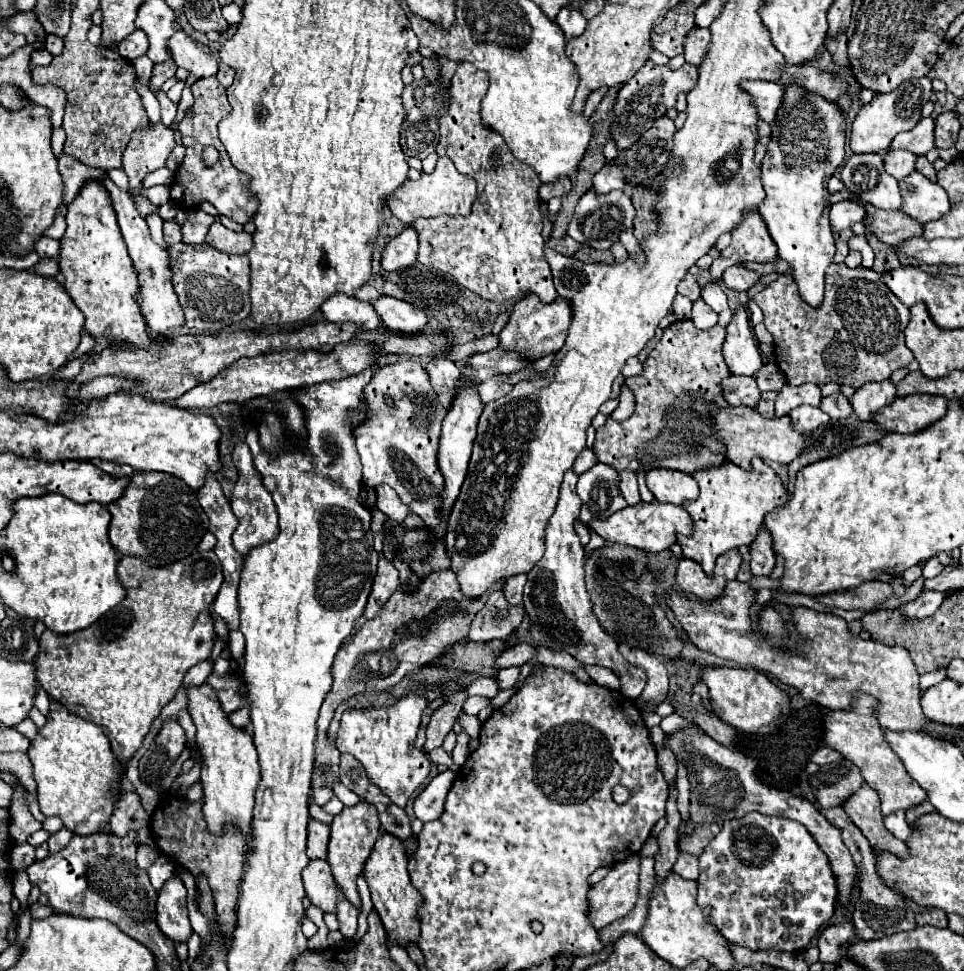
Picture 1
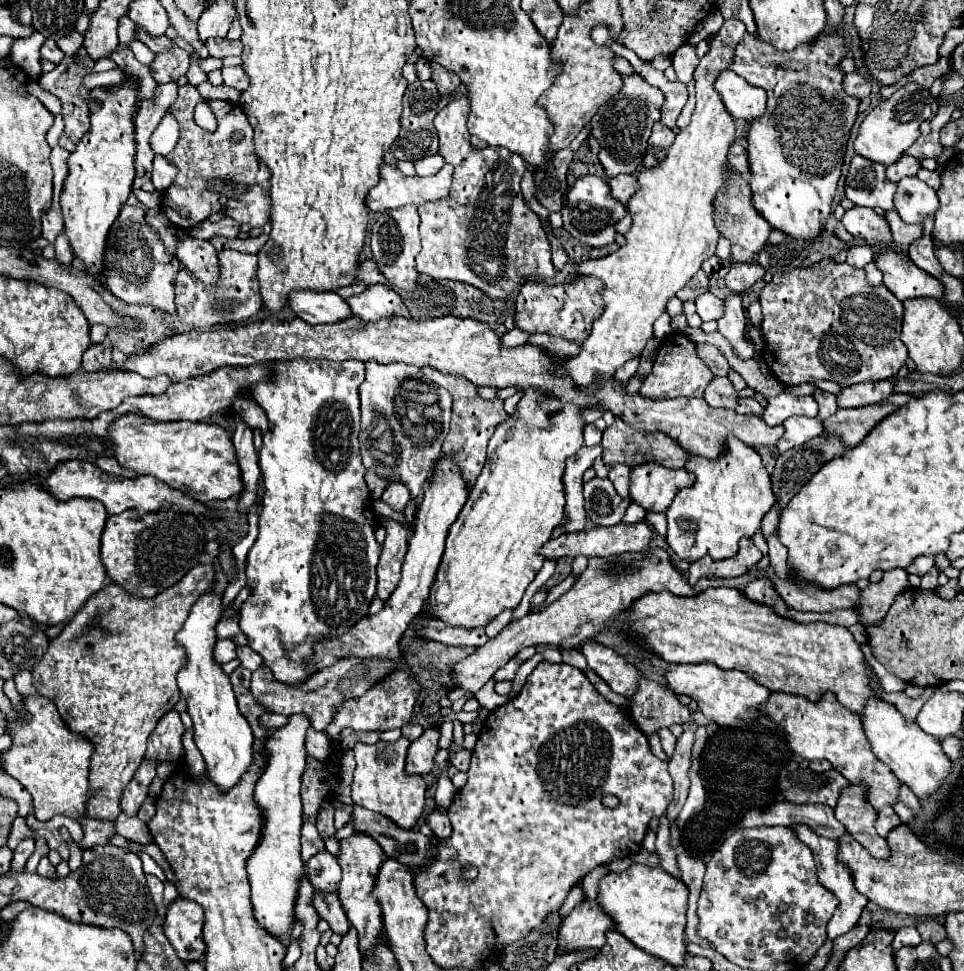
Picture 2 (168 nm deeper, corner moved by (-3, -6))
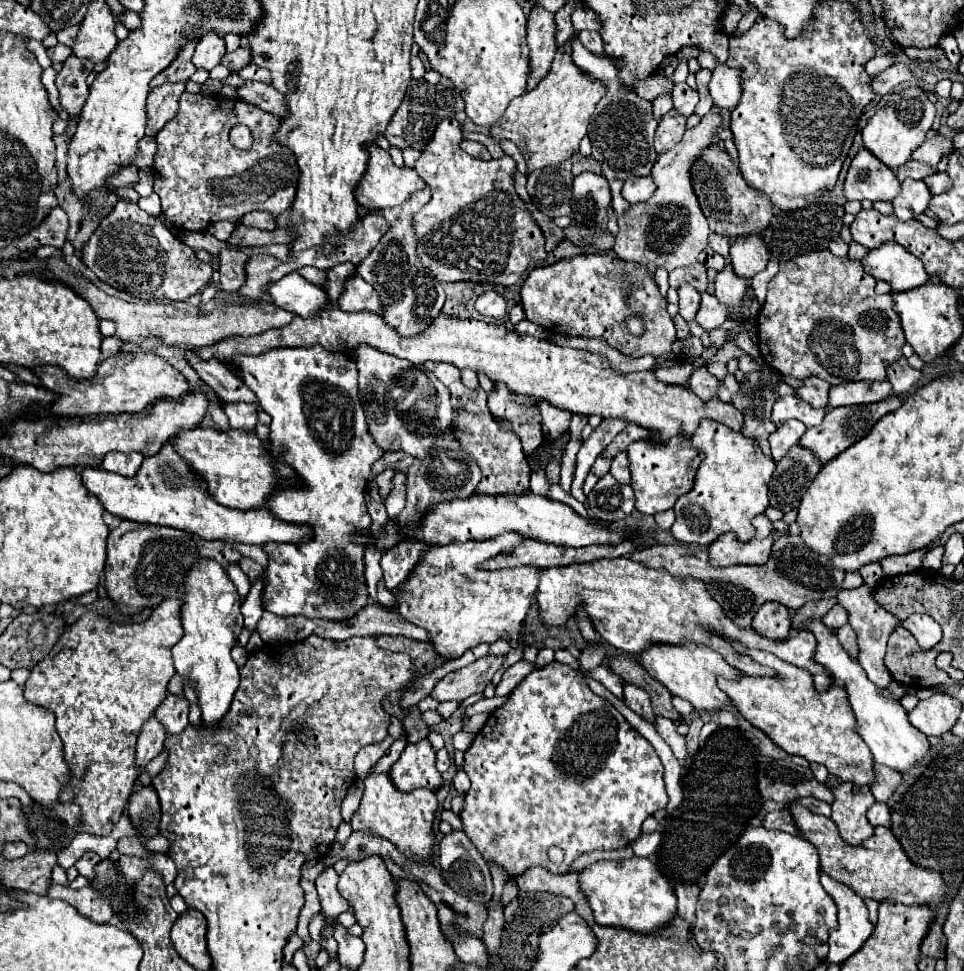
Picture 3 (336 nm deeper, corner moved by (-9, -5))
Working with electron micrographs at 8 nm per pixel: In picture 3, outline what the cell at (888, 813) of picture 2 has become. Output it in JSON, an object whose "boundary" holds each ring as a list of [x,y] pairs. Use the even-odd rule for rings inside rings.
{"boundary":[[[875,803],[875,805],[867,811],[867,817],[869,817],[869,823],[871,823],[873,827],[879,827],[879,825],[891,827],[891,811],[889,811],[889,807],[883,805],[883,803]]]}

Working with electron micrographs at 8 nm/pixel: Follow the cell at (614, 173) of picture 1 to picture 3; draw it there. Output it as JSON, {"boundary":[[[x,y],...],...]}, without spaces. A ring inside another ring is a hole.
{"boundary":[[[631,177],[623,185],[623,199],[627,199],[631,205],[639,201],[647,201],[655,193],[655,183],[651,177]]]}

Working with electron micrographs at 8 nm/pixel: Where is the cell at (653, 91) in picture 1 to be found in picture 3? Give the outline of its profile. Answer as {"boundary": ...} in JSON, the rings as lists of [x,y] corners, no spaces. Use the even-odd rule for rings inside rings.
{"boundary":[[[581,41],[573,43],[573,59],[575,65],[579,65],[587,75],[593,75],[595,79],[601,79],[607,85],[607,95],[597,103],[591,127],[589,127],[589,139],[593,145],[593,159],[597,159],[603,167],[603,175],[611,185],[613,193],[613,213],[619,219],[631,205],[621,197],[623,181],[631,175],[649,175],[653,163],[657,161],[657,153],[653,149],[653,135],[657,129],[657,119],[653,115],[653,103],[647,99],[641,99],[635,91],[627,89],[621,79],[617,67],[605,59],[593,55],[589,49],[581,45]]]}

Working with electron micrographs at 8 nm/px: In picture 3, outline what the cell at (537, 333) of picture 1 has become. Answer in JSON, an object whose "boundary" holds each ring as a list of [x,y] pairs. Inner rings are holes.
{"boundary":[[[577,255],[549,267],[533,269],[521,287],[521,303],[527,319],[543,329],[579,337],[601,337],[631,357],[643,357],[647,353],[663,357],[671,353],[677,341],[675,325],[667,313],[667,301],[659,295],[653,277],[647,275],[643,267],[619,263],[619,259],[609,255]],[[631,307],[647,315],[647,335],[643,335],[643,339],[627,335],[623,327],[623,319]]]}

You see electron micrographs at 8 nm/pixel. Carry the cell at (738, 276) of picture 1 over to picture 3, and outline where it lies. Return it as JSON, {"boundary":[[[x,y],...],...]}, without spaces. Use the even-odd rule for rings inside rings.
{"boundary":[[[753,235],[751,239],[735,239],[731,241],[731,265],[737,277],[751,281],[753,275],[761,273],[767,267],[769,253],[761,239],[761,235]]]}

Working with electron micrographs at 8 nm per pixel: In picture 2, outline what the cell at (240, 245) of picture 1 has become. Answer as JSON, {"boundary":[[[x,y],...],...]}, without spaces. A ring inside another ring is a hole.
{"boundary":[[[267,234],[253,236],[253,238],[223,238],[223,236],[213,236],[209,242],[215,246],[215,250],[237,250],[245,254],[257,254],[261,246],[267,242]]]}

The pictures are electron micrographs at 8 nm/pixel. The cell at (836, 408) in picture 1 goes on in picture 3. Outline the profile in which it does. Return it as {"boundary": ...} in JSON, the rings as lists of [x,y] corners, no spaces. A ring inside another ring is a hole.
{"boundary":[[[809,377],[805,379],[805,385],[797,389],[797,395],[805,401],[809,401],[815,409],[827,409],[827,399],[829,399],[829,389],[831,385],[823,379]]]}

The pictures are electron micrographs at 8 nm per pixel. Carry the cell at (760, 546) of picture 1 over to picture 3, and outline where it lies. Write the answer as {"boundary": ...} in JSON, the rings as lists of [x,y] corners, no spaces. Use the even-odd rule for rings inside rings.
{"boundary":[[[775,601],[763,603],[753,617],[751,627],[769,639],[787,639],[791,633],[791,611]]]}

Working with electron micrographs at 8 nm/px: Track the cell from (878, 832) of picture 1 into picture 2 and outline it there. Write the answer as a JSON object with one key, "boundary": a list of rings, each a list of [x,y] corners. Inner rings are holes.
{"boundary":[[[849,784],[845,790],[841,790],[839,802],[835,806],[835,818],[845,826],[845,830],[861,842],[861,846],[875,858],[887,858],[889,846],[885,838],[877,836],[873,824],[877,818],[877,812],[869,804],[865,796],[865,788],[861,784]]]}

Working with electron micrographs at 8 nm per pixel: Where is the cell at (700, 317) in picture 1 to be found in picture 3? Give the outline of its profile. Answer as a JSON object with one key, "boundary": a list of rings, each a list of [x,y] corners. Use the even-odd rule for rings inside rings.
{"boundary":[[[685,283],[679,287],[679,315],[685,321],[695,321],[699,303],[701,303],[701,295],[691,285]]]}

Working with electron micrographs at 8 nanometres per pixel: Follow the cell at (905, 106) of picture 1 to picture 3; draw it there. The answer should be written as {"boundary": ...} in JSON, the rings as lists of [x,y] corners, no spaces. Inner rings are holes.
{"boundary":[[[909,87],[893,97],[885,107],[881,107],[865,125],[863,129],[863,143],[865,147],[883,161],[889,169],[901,167],[905,161],[909,161],[911,151],[919,147],[925,141],[925,133],[931,129],[935,119],[935,105],[927,99],[927,95],[917,89]]]}

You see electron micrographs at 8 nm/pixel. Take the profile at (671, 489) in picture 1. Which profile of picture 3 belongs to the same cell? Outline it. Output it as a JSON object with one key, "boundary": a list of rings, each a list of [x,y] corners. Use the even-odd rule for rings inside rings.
{"boundary":[[[653,437],[651,443],[643,443],[643,441],[633,443],[627,455],[629,455],[629,467],[631,467],[631,487],[635,491],[635,509],[647,515],[673,509],[675,501],[681,495],[691,491],[695,471],[703,461],[703,453],[691,447],[691,443],[683,439],[671,439],[661,445]]]}

